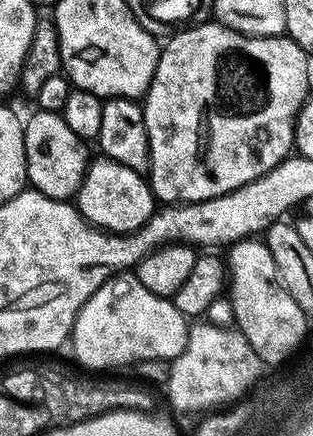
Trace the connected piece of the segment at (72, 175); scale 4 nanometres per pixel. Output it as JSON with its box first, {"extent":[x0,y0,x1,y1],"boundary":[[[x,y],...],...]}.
{"extent":[23,109,91,202],"boundary":[[[34,109],[30,118],[24,119],[25,131],[23,132],[23,148],[27,160],[27,182],[32,189],[39,191],[43,196],[54,198],[60,202],[76,199],[79,188],[85,179],[85,173],[91,161],[91,153],[87,147],[86,139],[75,136],[71,127],[67,125],[64,116],[55,112]]]}

